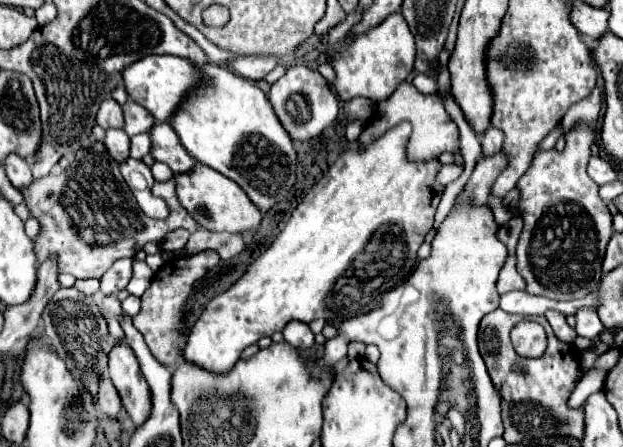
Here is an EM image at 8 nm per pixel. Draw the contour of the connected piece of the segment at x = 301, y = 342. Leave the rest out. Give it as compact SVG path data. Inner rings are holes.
M289 322L283 330L283 336L285 336L285 342L289 342L299 352L309 352L315 342L313 332L303 322Z

